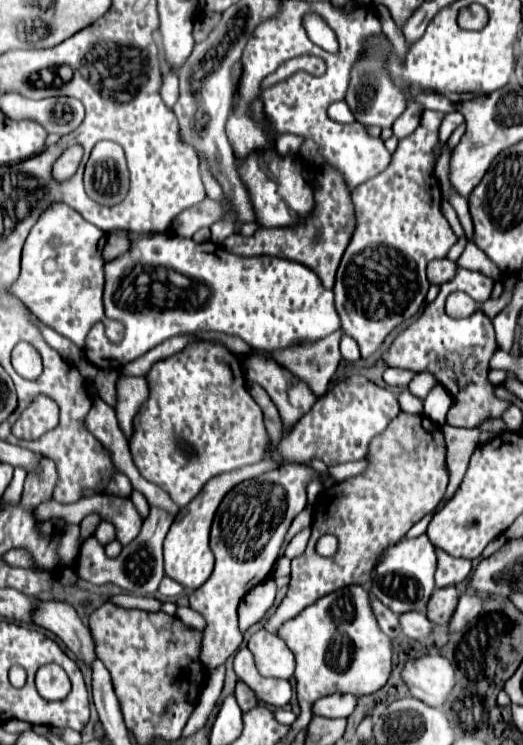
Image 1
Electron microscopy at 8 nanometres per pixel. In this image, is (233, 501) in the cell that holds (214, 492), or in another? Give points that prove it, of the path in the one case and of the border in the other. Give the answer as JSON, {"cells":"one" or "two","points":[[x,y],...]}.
{"cells":"two","points":[[213,552],[209,545],[211,525],[224,496],[234,486],[240,484],[240,482],[256,479],[267,471],[277,469]]}

